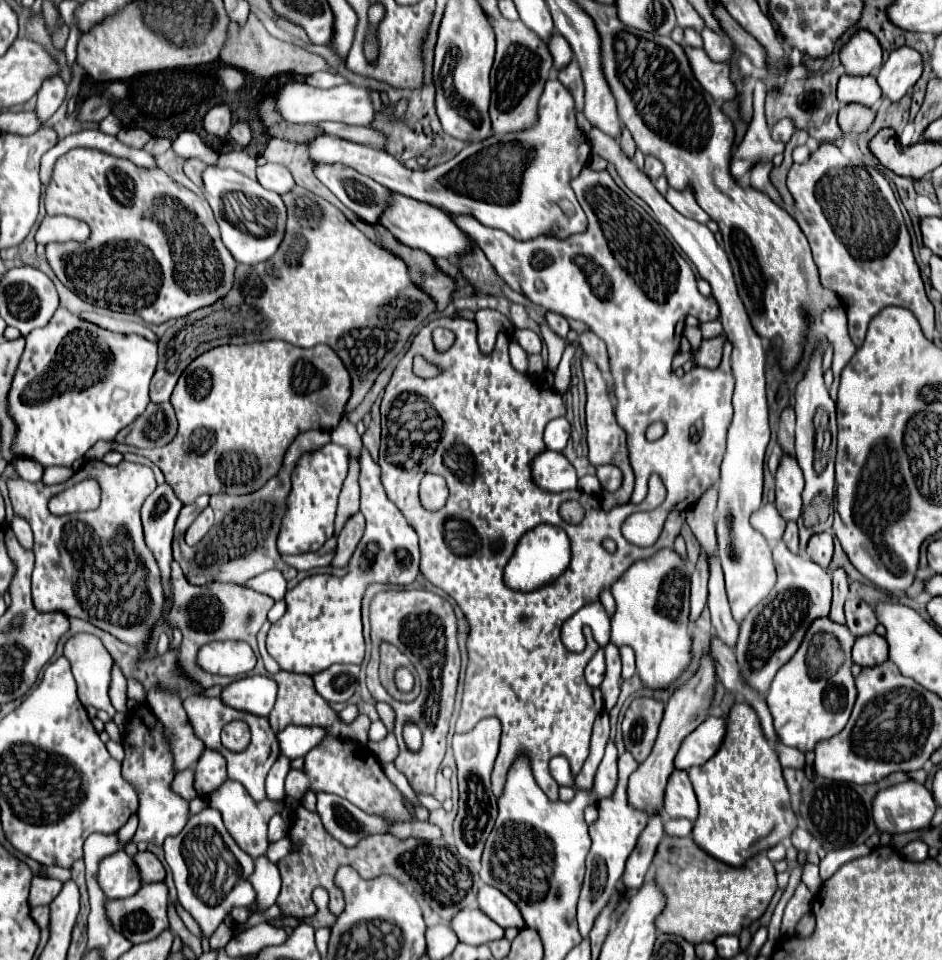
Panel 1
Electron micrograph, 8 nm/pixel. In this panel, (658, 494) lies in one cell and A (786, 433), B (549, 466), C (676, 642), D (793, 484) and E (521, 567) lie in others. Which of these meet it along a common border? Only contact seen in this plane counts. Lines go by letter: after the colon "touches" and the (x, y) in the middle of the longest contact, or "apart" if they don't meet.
A: apart
B: touches (540, 486)
C: touches (635, 562)
D: apart
E: touches (550, 525)

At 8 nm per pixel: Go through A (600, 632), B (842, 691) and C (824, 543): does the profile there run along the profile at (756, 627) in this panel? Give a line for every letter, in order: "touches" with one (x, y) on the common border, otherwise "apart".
A: apart
B: touches (782, 666)
C: touches (816, 562)

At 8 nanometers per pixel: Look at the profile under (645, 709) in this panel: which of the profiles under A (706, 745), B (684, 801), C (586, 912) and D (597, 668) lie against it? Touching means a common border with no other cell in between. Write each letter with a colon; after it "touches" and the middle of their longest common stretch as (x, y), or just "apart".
A: apart
B: apart
C: touches (633, 756)
D: apart

